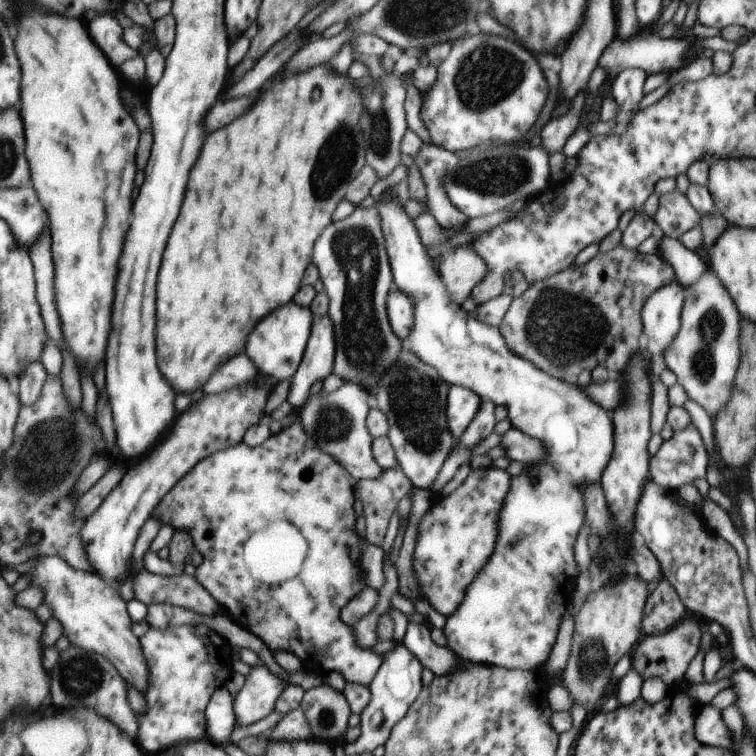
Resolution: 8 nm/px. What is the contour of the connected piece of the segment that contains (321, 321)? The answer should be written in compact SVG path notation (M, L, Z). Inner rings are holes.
M326 314L314 318L314 335L310 339L306 356L296 372L290 387L288 402L293 410L302 410L309 390L324 381L334 370L334 337Z

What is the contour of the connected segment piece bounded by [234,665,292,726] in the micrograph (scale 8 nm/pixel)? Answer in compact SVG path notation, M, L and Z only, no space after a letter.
M267 666L251 667L246 683L234 702L237 724L251 726L263 720L276 706L291 680L282 679Z

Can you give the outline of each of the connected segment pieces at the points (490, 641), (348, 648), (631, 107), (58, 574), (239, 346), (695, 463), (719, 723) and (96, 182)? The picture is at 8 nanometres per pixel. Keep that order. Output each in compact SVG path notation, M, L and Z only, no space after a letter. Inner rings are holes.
M390 193L385 199L377 200L376 208L381 217L382 235L386 245L386 255L389 257L390 269L395 272L395 276L393 276L393 284L397 286L397 290L399 290L399 292L401 292L412 305L412 326L405 338L407 348L409 348L411 353L414 353L414 356L417 357L418 360L421 360L425 365L429 365L430 368L433 368L437 372L439 378L441 378L447 386L456 385L462 388L467 388L475 393L482 401L490 401L494 406L505 406L510 423L518 430L523 430L523 434L529 434L529 436L535 436L537 440L541 440L543 446L545 446L545 450L547 450L547 462L543 462L543 464L539 464L539 466L531 466L531 468L529 468L529 476L527 476L525 472L523 472L523 474L520 473L518 476L512 476L510 491L507 492L506 499L502 505L503 520L498 520L499 544L496 544L494 547L495 556L491 556L491 564L487 564L487 568L482 569L483 576L479 576L479 580L475 580L475 584L469 584L469 586L467 586L467 600L462 601L463 608L459 608L459 612L454 613L455 616L446 618L445 626L443 626L442 629L444 638L447 638L446 647L459 659L470 661L471 663L534 672L540 669L546 662L546 659L549 657L549 654L555 645L561 620L566 614L566 607L572 600L574 585L576 584L576 579L579 574L578 566L574 560L573 546L578 529L582 527L582 523L585 521L586 506L585 502L583 502L581 492L571 492L571 488L573 488L575 484L579 484L579 482L585 482L585 484L589 484L589 482L597 482L599 476L602 477L603 468L605 468L605 464L609 462L609 458L611 458L611 448L613 448L613 424L611 424L611 412L605 412L605 410L601 410L597 404L593 404L591 400L587 400L585 394L583 394L579 388L575 388L575 386L571 386L571 384L563 384L561 380L548 376L545 372L541 372L541 370L537 370L531 362L511 353L509 346L507 346L505 342L505 338L499 333L497 327L484 324L474 316L467 314L461 306L458 308L458 305L450 300L450 296L446 292L445 282L439 277L437 270L433 268L431 258L427 256L427 252L423 250L423 246L419 244L419 238L417 238L417 232L415 232L416 225L414 224L414 221L406 215L403 206L393 200L395 200L395 196Z
M301 416L289 427L277 435L270 434L269 438L259 447L249 448L247 444L239 444L238 446L229 447L229 450L221 450L213 456L209 456L207 460L199 462L177 486L175 492L169 492L167 500L163 500L163 504L157 508L157 514L163 518L163 522L171 522L177 529L187 530L194 539L195 549L198 550L203 557L203 562L199 566L197 572L197 580L209 593L217 598L220 604L227 608L227 612L231 614L231 618L241 624L243 628L251 630L255 636L261 638L267 647L273 652L286 651L297 657L311 673L317 675L327 675L333 671L338 672L345 683L354 683L367 687L374 681L374 677L378 673L381 666L383 655L377 656L371 648L359 648L355 634L349 625L343 624L339 620L339 610L345 606L345 602L349 602L359 590L367 588L364 582L364 576L357 576L364 571L360 568L359 558L364 550L364 542L357 538L355 534L355 512L353 512L353 492L351 492L351 482L349 482L349 472L342 465L335 461L333 456L319 449L317 442L305 431L302 424ZM261 528L275 528L275 552L271 552L271 556L257 556L257 544L247 544L247 540L253 534L261 534Z
M623 70L619 76L615 76L611 84L611 94L617 104L615 118L608 121L587 122L583 120L583 127L587 127L593 135L623 134L629 126L632 116L639 106L639 100L643 98L641 86L645 80L645 72L641 70Z
M38 556L38 558L37 565L31 571L33 574L32 584L41 586L45 590L45 604L49 604L53 608L53 616L63 624L63 634L71 640L71 644L106 657L118 669L125 682L133 688L137 688L138 692L141 690L146 692L147 686L150 687L150 668L142 650L141 640L134 634L128 602L119 596L119 592L117 592L119 588L93 571L75 569L61 557Z
M317 66L303 74L289 76L287 80L275 80L275 86L269 92L265 92L263 98L241 120L235 120L233 124L209 136L203 148L203 156L199 164L195 164L195 170L191 174L191 180L187 186L187 200L183 202L183 212L173 228L171 240L167 244L167 256L163 260L163 272L159 274L159 368L163 368L163 376L171 380L171 386L175 388L177 394L193 394L199 388L203 388L223 364L227 364L233 356L241 354L241 350L246 350L247 338L251 330L257 326L257 322L261 322L275 308L289 304L299 292L305 270L313 260L313 248L315 248L315 242L319 240L321 230L331 222L331 212L335 210L337 202L345 196L350 180L359 172L362 165L366 164L365 140L360 122L363 107L362 90L355 86L354 80L346 75L343 78L333 72L329 74L325 66ZM315 166L319 166L319 204L315 196L315 184L311 182L311 188L309 188L309 180L311 180L311 174L315 172ZM237 220L243 220L243 226L237 226Z
M691 424L688 428L674 433L668 441L663 441L659 454L651 456L650 464L651 481L669 493L677 492L681 485L689 485L694 480L704 478L708 458L699 432Z
M704 705L702 712L697 714L694 723L694 736L700 744L716 748L727 748L733 751L733 736L721 718L722 712L715 706Z
M33 10L27 12L27 16L23 16L23 22L19 24L19 34L17 34L17 54L21 58L23 64L23 86L21 86L21 108L19 108L23 122L26 126L26 155L27 160L30 160L31 176L35 190L39 192L39 198L43 200L43 204L47 204L49 212L51 212L51 230L53 230L53 258L55 258L55 300L57 300L57 310L61 316L61 324L63 324L63 338L67 340L67 348L73 354L73 358L77 360L77 366L81 370L81 374L95 374L95 370L99 368L99 364L105 360L107 356L107 346L109 346L109 334L111 334L111 318L113 318L113 304L115 304L115 294L117 294L117 262L121 262L123 256L123 248L125 248L125 240L127 234L131 230L131 216L133 216L133 192L135 192L135 178L137 178L137 146L139 146L139 126L133 120L131 112L125 108L123 98L121 98L121 82L119 82L119 74L117 70L111 66L111 62L105 58L105 54L95 46L95 42L91 40L85 24L77 18L67 18L67 16L59 16L59 14L49 14L43 10ZM111 162L125 162L123 168L119 170L109 170L107 166Z

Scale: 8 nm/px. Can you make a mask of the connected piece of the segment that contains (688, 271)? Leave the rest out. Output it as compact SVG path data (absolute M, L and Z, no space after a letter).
M660 233L657 255L662 257L674 270L673 278L686 290L708 268L695 251L687 250L677 239Z

